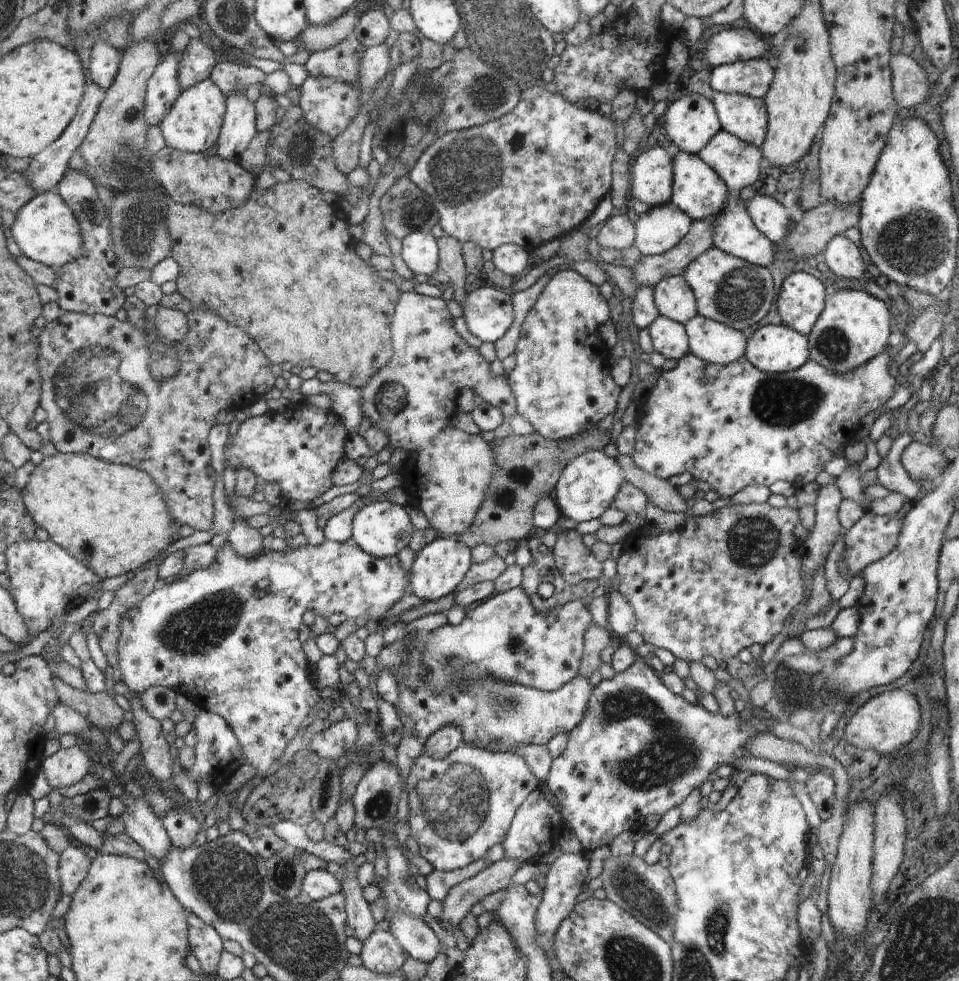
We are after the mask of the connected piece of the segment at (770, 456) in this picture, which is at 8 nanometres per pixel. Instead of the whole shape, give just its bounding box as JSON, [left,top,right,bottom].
[631,346,899,498]

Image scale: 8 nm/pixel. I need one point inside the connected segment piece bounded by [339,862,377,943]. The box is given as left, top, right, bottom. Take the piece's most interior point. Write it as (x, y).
(359, 917)

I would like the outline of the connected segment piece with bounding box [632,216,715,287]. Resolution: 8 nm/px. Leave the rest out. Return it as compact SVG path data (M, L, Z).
M708 217L701 221L693 221L688 234L674 248L662 253L661 255L642 255L640 260L632 269L632 274L636 278L638 287L653 287L658 284L663 278L668 278L676 275L683 275L686 267L696 260L697 256L704 254L706 249L713 246L713 220L714 217Z

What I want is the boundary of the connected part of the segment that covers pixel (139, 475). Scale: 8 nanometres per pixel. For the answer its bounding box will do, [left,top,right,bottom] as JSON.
[21,452,195,580]

